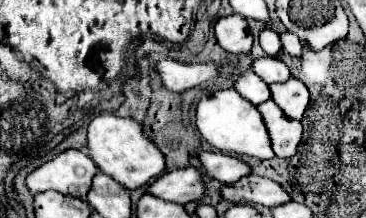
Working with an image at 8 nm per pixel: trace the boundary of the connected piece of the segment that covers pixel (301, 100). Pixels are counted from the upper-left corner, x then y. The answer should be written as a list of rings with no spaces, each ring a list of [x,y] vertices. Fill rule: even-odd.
[[[287,80],[283,84],[271,84],[271,100],[293,120],[301,120],[309,106],[309,90],[301,84],[301,80]]]

